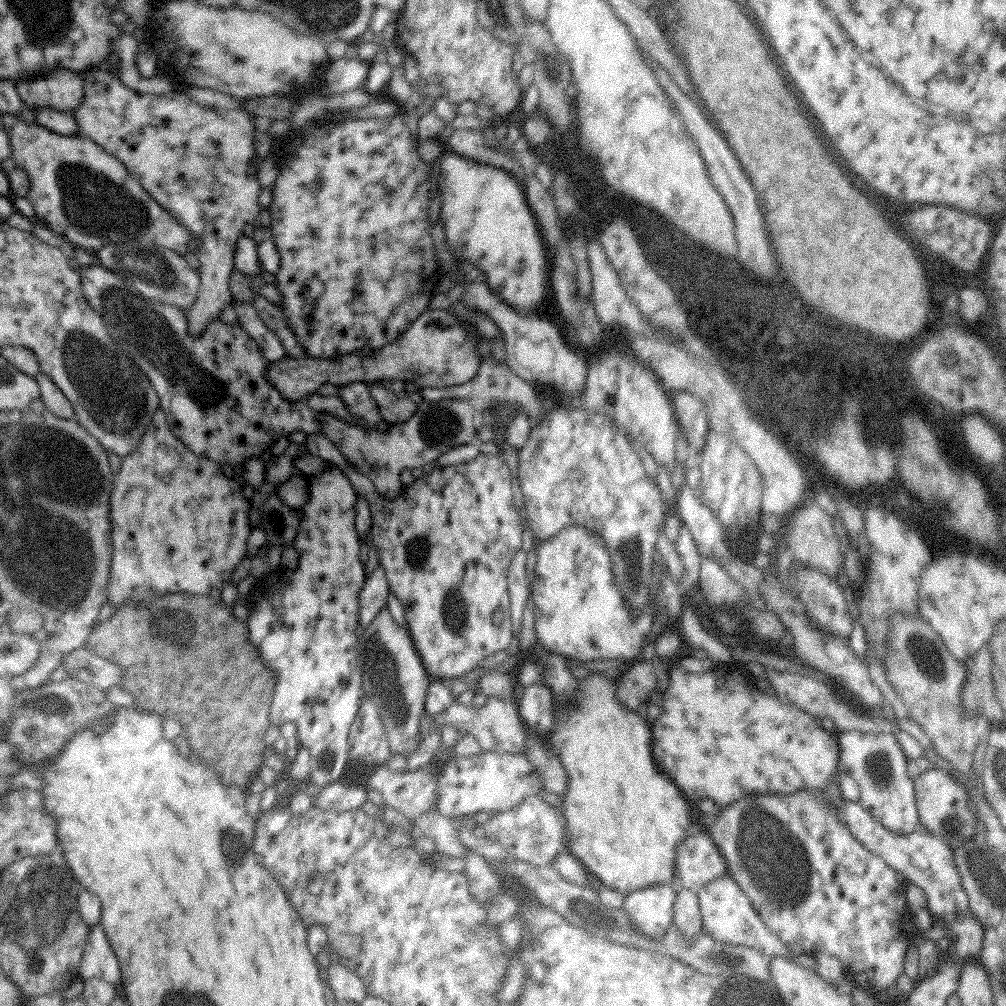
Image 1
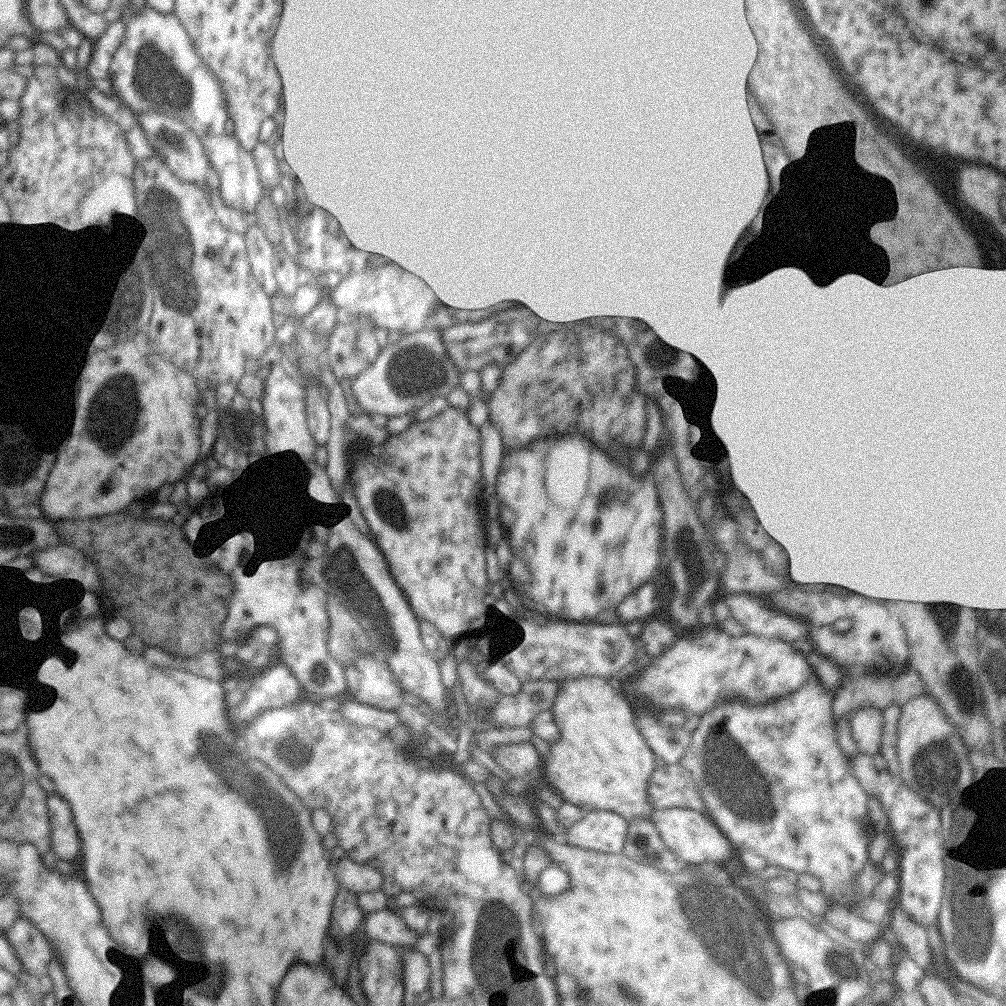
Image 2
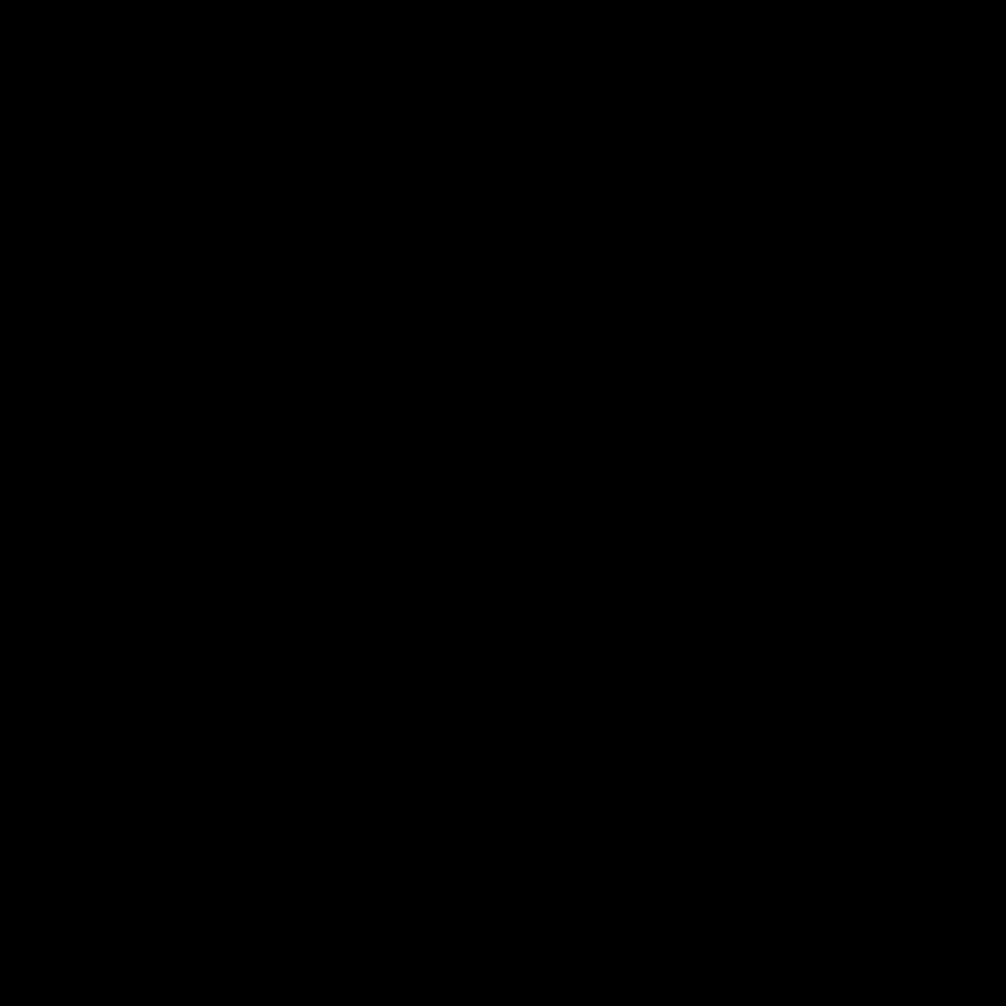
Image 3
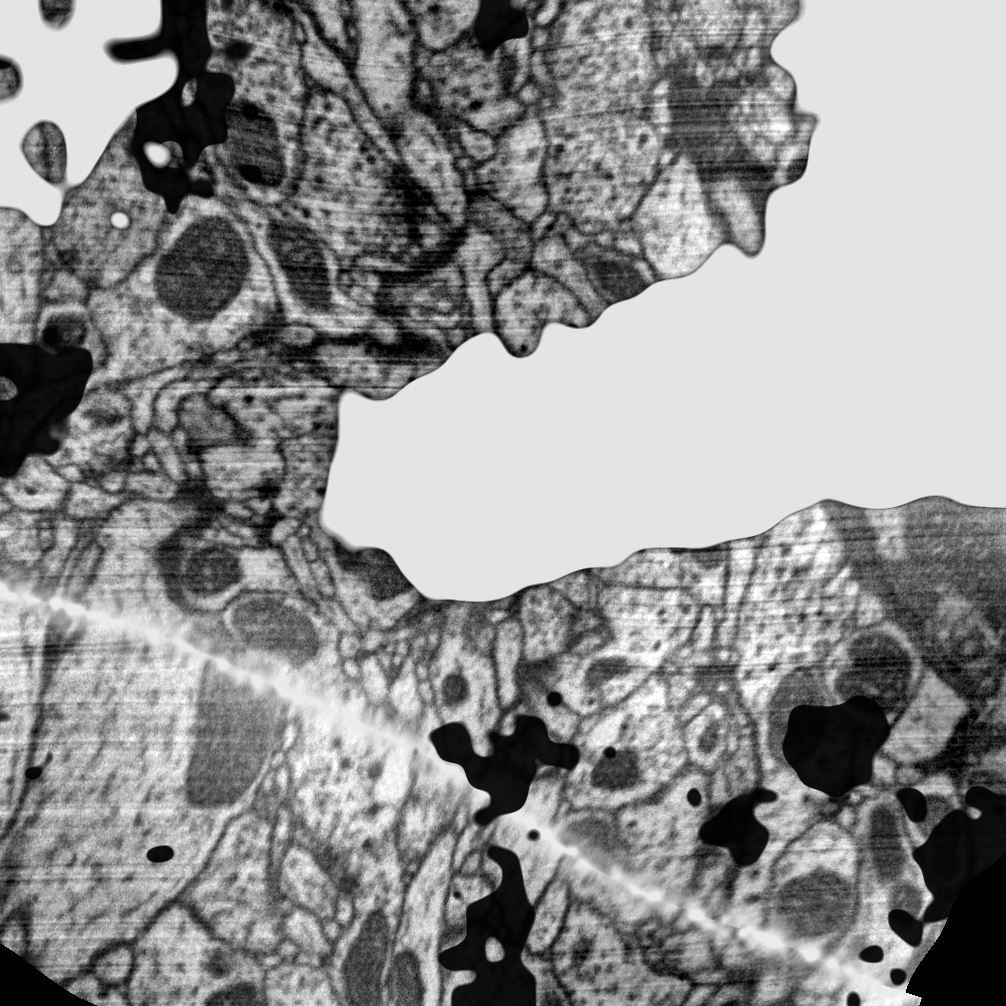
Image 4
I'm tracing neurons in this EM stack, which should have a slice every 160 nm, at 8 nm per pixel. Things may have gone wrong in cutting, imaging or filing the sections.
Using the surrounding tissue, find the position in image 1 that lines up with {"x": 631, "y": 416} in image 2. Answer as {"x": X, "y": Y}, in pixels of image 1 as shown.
{"x": 635, "y": 497}

